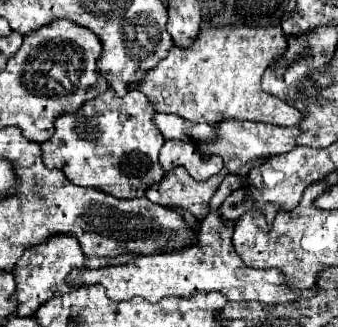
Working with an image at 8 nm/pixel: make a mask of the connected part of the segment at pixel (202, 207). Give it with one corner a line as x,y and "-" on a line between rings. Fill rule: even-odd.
175,167
163,177
159,185
153,185
145,195
149,201
159,203
163,207
179,207
179,211
185,209
181,213
185,215
187,225
193,225
207,217
209,201
225,177
227,171
223,169
207,181
195,181
185,167

